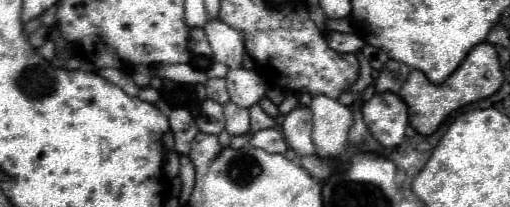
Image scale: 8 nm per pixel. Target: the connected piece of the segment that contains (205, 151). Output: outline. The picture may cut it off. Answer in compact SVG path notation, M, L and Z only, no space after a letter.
M199 132L193 142L191 142L191 152L189 158L195 164L195 168L199 172L205 172L209 168L209 164L213 162L213 158L217 156L217 152L221 152L221 144L217 140L217 136L211 134L203 134Z

